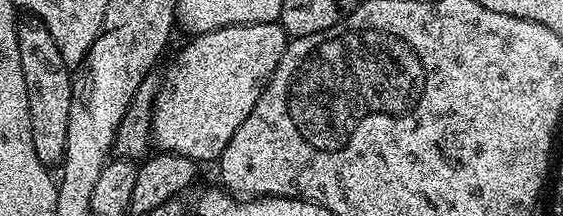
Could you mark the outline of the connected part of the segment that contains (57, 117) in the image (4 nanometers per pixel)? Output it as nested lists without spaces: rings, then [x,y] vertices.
[[[25,20],[18,23],[18,47],[20,48],[20,68],[24,68],[24,84],[28,88],[28,108],[32,120],[32,144],[36,148],[36,156],[48,168],[59,165],[64,156],[66,137],[68,136],[68,108],[72,108],[72,70],[67,66],[64,56],[60,56],[60,48],[56,48],[56,40],[52,40],[52,32],[44,28],[37,20]]]

